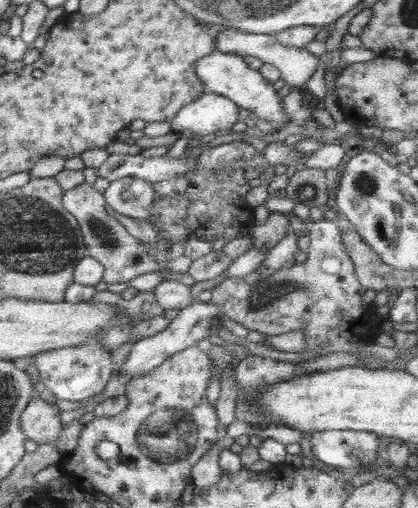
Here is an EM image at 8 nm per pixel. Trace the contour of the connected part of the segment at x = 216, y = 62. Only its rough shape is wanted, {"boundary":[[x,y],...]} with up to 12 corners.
{"boundary":[[215,50],[197,61],[206,93],[233,100],[279,129],[276,85],[243,56]]}

